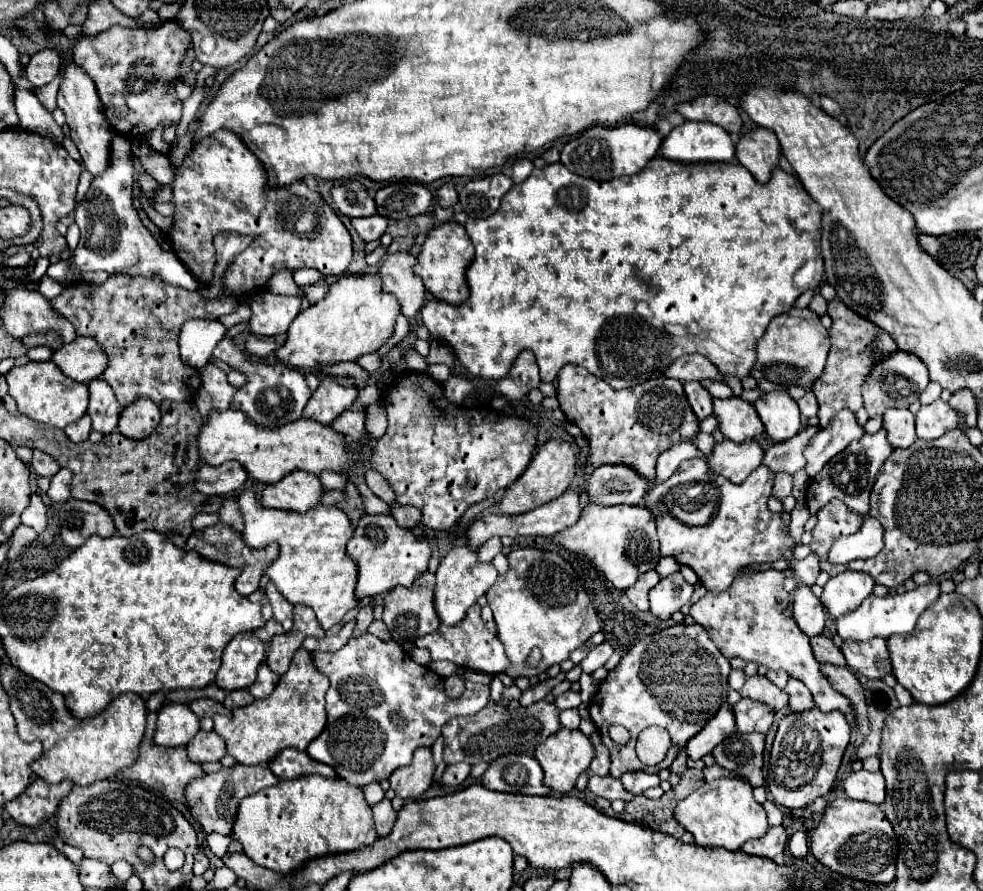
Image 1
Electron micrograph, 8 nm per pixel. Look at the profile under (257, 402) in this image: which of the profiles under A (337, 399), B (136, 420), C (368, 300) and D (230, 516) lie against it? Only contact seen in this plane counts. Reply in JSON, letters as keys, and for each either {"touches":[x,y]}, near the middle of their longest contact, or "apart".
{"A":{"touches":[305,404]},"B":"apart","C":{"touches":[286,364]},"D":"apart"}

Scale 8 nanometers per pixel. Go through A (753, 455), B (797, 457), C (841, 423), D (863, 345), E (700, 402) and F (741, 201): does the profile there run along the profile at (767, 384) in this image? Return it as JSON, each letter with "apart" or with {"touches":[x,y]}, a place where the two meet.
{"A":"apart","B":"apart","C":"apart","D":{"touches":[826,359]},"E":"apart","F":{"touches":[762,336]}}

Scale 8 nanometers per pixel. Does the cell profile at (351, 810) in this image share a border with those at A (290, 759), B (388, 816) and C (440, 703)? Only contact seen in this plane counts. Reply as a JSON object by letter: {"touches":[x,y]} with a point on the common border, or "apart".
{"A":{"touches":[308,774]},"B":{"touches":[374,823]},"C":{"touches":[347,782]}}

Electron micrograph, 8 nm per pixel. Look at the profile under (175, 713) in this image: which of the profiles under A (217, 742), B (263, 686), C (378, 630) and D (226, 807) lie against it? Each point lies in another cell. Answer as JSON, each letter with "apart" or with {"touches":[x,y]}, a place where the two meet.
{"A":{"touches":[192,738]},"B":"apart","C":"apart","D":"apart"}

